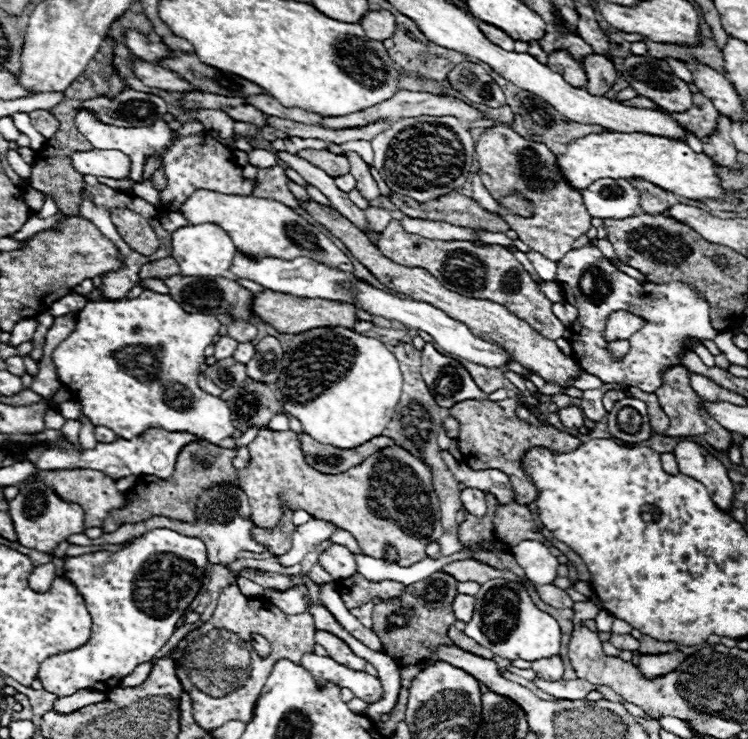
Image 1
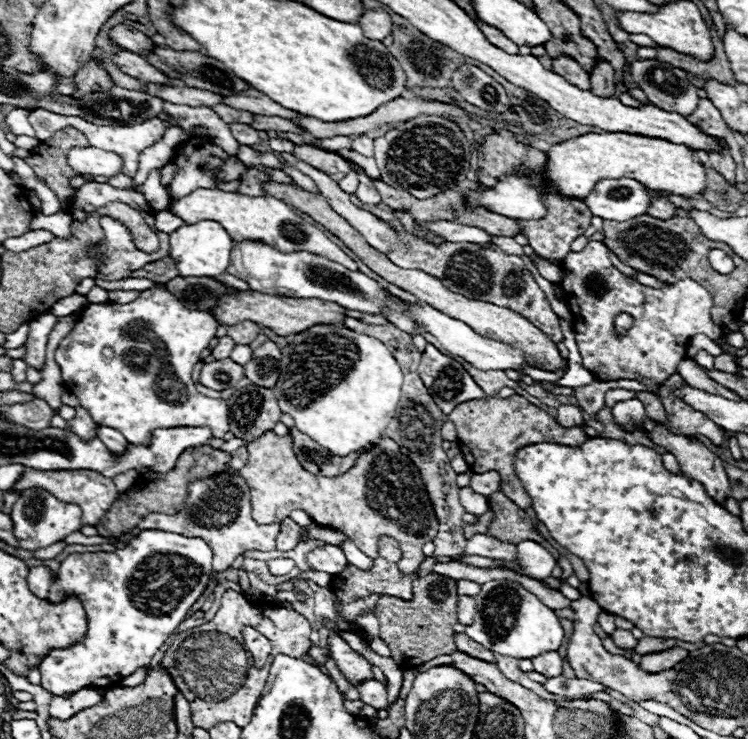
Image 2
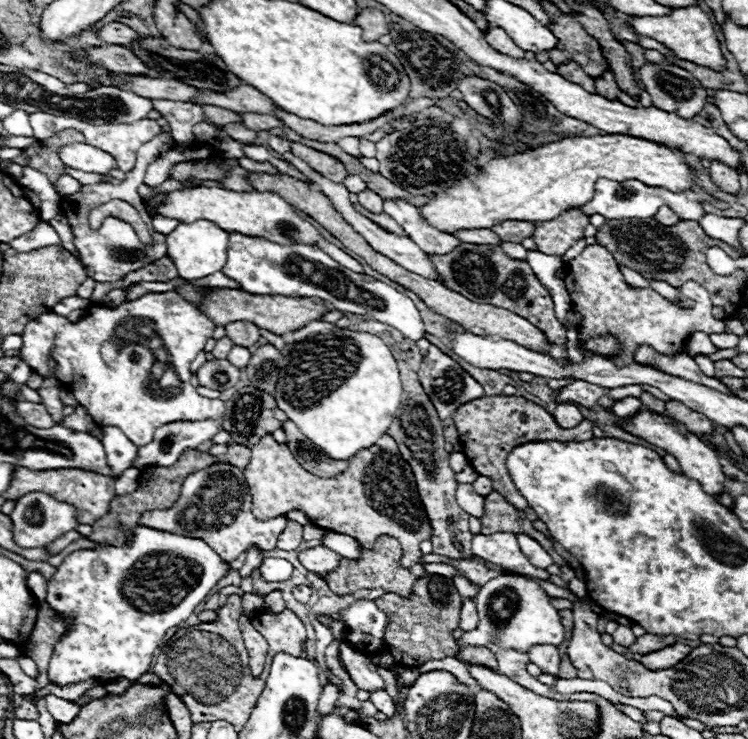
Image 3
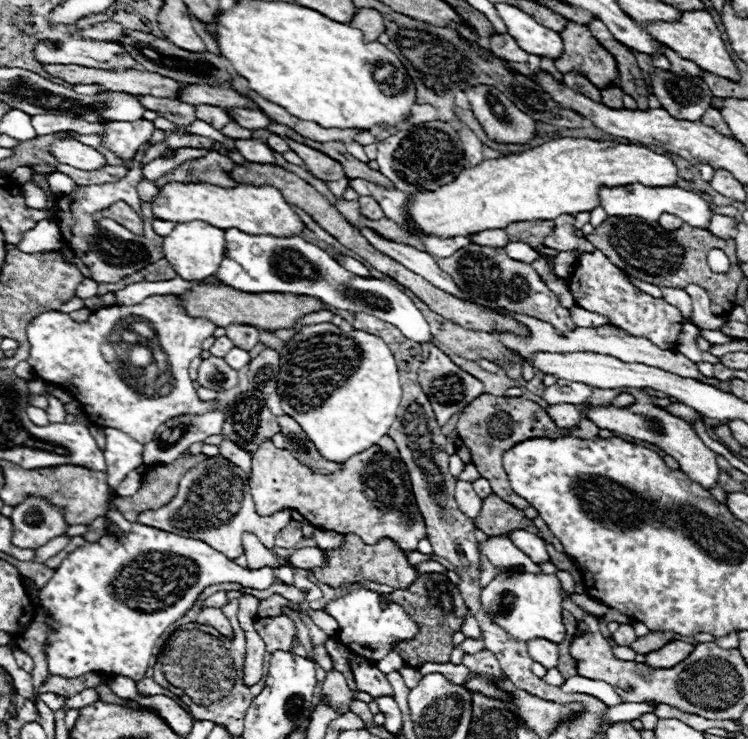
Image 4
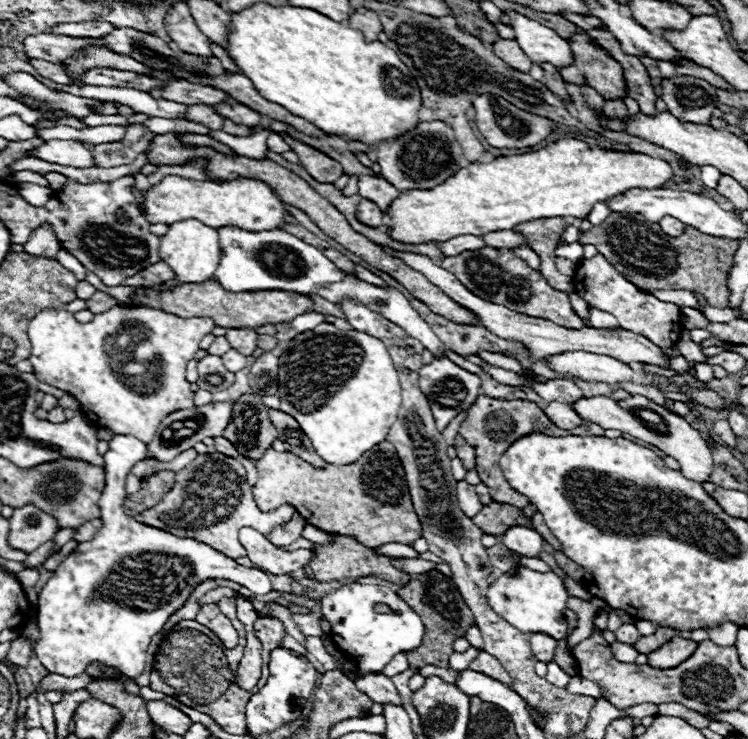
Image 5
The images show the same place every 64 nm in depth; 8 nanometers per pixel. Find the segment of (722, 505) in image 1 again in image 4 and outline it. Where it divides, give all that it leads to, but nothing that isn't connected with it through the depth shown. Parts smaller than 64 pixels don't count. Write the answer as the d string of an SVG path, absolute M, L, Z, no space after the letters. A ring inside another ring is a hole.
M636 402L630 408L618 410L614 406L594 406L592 410L588 410L588 420L594 420L594 424L598 424L600 428L618 432L618 434L626 434L638 440L646 440L650 444L656 444L658 448L662 448L666 454L674 456L674 460L678 460L680 470L694 482L702 484L702 488L712 488L718 484L718 476L720 476L720 468L716 464L716 454L704 446L704 442L698 438L698 434L694 432L694 428L684 422L678 416L668 414L664 408L658 408L654 404L648 402Z

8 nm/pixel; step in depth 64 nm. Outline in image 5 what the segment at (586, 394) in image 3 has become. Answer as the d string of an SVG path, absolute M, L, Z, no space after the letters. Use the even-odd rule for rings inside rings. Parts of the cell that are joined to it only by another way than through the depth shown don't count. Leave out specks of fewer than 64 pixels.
M554 378L554 380L550 380L550 382L546 382L546 384L542 384L542 382L536 382L534 384L534 388L532 388L534 392L538 392L544 400L566 400L568 404L574 404L576 400L580 400L580 398L584 398L584 392L582 392L582 388L578 388L574 382L570 382L570 380L560 380L560 378Z

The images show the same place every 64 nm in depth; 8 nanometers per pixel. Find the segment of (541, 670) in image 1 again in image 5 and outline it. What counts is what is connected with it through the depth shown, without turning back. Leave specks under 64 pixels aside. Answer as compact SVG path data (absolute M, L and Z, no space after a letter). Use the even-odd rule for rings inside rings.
M534 634L534 636L530 638L530 650L532 650L532 654L534 654L540 662L548 664L548 662L554 660L556 640L550 638L550 636L546 636L546 634Z

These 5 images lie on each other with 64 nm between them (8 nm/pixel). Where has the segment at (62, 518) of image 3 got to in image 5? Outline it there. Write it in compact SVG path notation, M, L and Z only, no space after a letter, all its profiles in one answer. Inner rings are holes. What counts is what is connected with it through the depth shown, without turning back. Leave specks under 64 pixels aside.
M34 504L16 508L10 518L8 544L22 552L34 552L40 544L52 540L60 530L58 520Z

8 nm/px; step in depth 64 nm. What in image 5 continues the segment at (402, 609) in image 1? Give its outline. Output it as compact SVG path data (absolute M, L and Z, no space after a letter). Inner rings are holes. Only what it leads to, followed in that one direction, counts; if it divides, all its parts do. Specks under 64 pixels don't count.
M430 570L430 572L418 574L410 584L402 586L396 594L422 618L422 624L424 624L422 644L412 652L404 652L410 668L422 668L426 664L448 666L448 656L450 656L450 652L454 652L452 642L458 636L464 636L468 626L474 624L474 616L472 616L470 608L466 606L464 598L460 596L452 578L448 578L436 570Z

